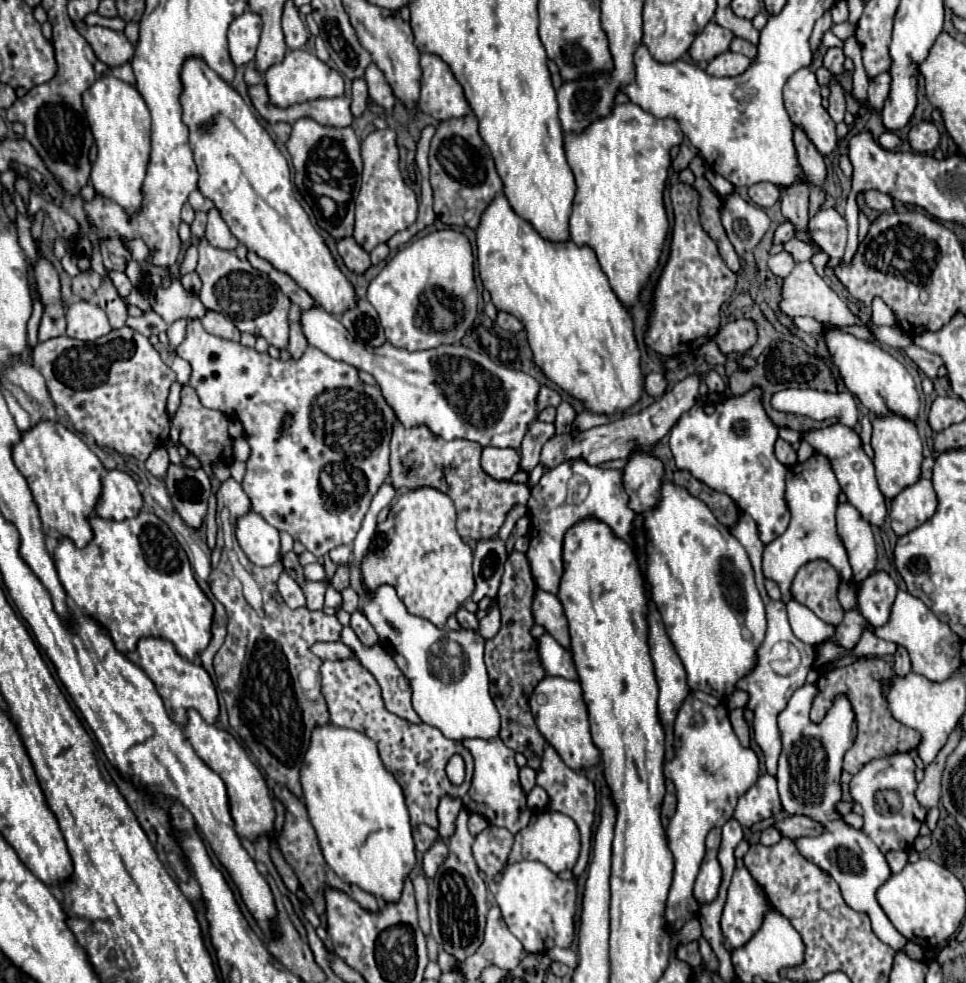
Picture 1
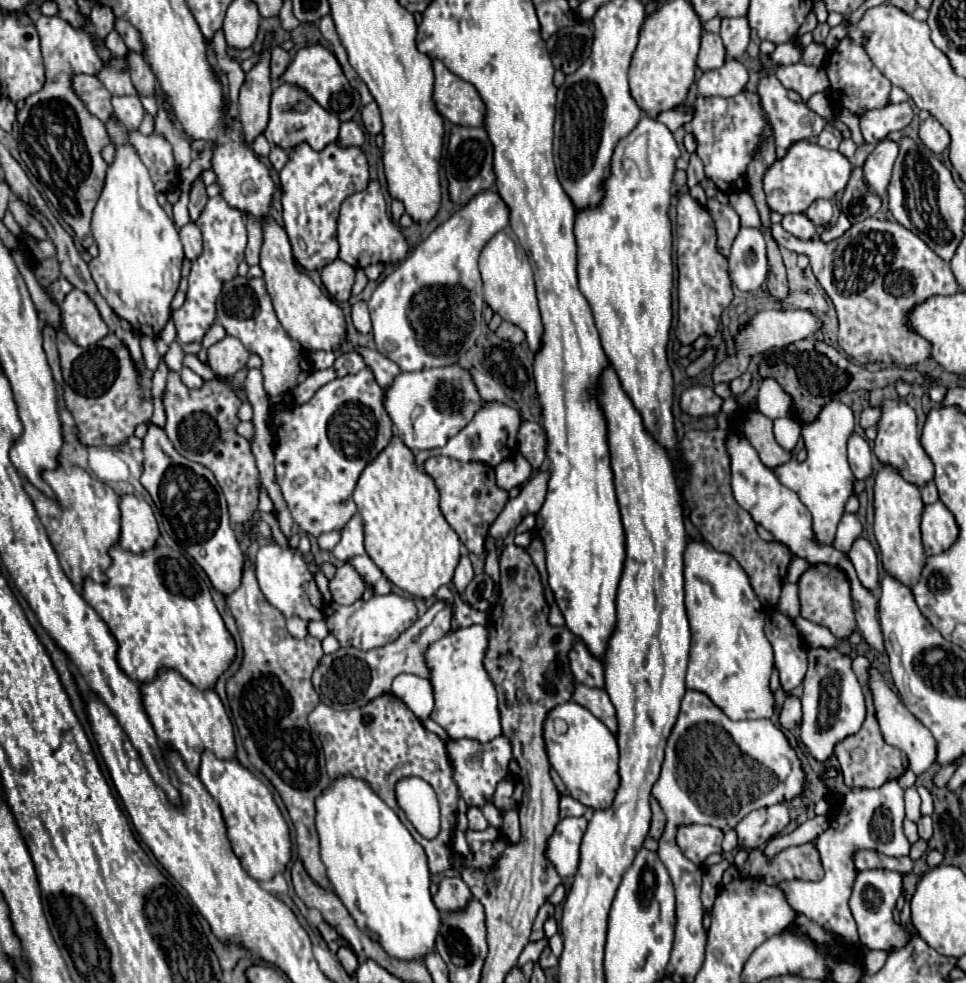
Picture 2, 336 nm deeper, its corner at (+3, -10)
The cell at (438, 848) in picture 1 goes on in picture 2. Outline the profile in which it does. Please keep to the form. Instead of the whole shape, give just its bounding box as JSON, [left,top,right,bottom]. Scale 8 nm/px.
[432,877,472,911]

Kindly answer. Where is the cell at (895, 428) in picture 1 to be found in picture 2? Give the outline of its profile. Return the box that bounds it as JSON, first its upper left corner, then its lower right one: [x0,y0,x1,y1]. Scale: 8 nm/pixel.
[874,465,926,585]

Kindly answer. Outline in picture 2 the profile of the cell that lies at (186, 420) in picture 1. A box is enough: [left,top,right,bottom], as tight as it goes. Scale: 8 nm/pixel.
[164,371,260,523]

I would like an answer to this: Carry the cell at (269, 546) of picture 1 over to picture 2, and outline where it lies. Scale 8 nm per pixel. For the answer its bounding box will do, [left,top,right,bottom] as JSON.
[254,543,324,621]

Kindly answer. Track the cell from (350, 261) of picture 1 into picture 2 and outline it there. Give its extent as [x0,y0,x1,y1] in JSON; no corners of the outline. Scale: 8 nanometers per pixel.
[320,259,354,301]

